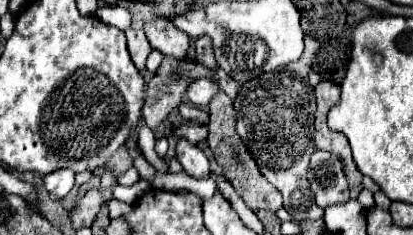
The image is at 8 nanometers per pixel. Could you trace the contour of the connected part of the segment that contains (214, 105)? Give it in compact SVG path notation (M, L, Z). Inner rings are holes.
M221 91L219 97L215 97L215 101L211 101L211 105L209 105L209 125L207 125L209 127L209 137L207 137L207 143L209 143L211 151L215 153L217 163L223 167L223 177L241 195L245 205L251 211L271 211L271 213L277 213L277 209L283 207L281 193L261 175L261 171L259 171L251 151L239 139L239 135L235 131L235 125L237 125L237 111L233 107L233 99L227 97Z

